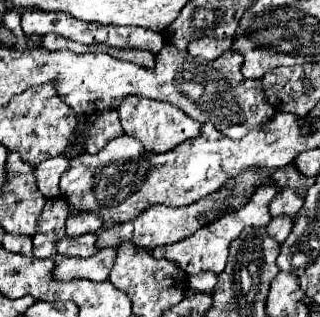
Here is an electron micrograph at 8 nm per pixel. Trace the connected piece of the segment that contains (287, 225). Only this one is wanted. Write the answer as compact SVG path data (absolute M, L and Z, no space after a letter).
M280 216L280 218L272 218L270 220L270 224L266 226L266 232L268 232L268 236L270 238L274 238L278 244L282 244L286 238L288 238L288 234L292 232L292 220L286 220L286 216Z

